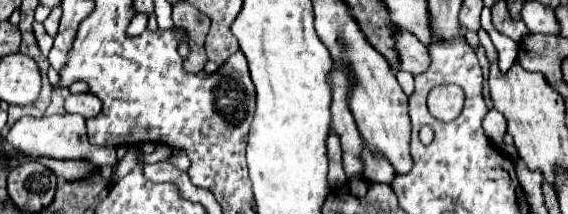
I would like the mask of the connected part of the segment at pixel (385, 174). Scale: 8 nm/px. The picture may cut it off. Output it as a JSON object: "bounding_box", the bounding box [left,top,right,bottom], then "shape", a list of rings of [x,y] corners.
{"bounding_box":[362,144,395,185],"shape":[[[364,144],[362,159],[365,166],[363,175],[367,181],[391,185],[395,177],[394,169],[380,153],[372,153]]]}

